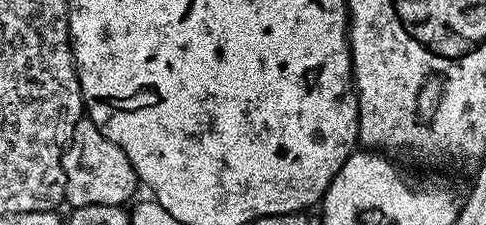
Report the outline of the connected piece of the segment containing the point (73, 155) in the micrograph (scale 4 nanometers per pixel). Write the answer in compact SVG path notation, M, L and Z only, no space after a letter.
M85 116L76 124L70 142L62 152L62 163L66 177L66 202L71 207L92 204L125 207L134 189L140 186L126 153L112 144L112 140L108 140L108 136L104 136L104 132L100 132L100 128Z

